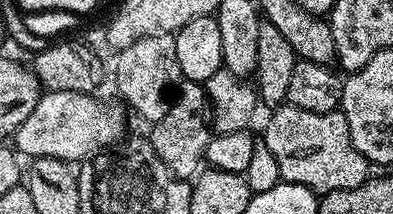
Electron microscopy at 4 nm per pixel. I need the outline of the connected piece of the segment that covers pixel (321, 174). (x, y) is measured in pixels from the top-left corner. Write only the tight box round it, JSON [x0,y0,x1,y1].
[262,102,369,194]

